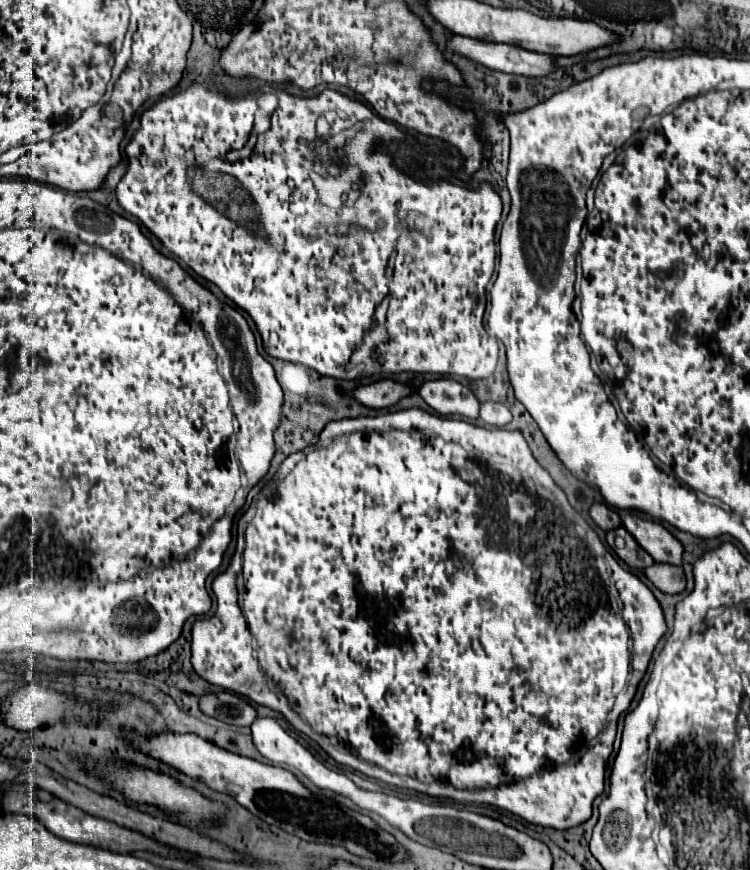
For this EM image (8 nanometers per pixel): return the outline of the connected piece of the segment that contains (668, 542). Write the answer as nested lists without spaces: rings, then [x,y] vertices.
[[[625,514],[621,516],[621,520],[623,520],[623,526],[633,534],[633,538],[655,558],[655,562],[681,566],[683,546],[659,522],[645,520],[635,514]]]

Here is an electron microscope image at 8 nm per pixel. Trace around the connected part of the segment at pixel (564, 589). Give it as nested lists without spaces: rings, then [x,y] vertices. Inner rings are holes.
[[[411,408],[391,416],[361,416],[329,422],[319,438],[319,444],[321,446],[309,446],[291,454],[283,462],[291,470],[275,474],[273,480],[263,486],[257,496],[251,522],[247,528],[238,525],[237,547],[231,564],[213,580],[217,612],[211,618],[197,620],[193,624],[191,664],[195,672],[209,684],[221,686],[281,712],[299,732],[305,732],[311,740],[315,740],[335,762],[351,766],[365,776],[383,780],[392,787],[449,798],[459,803],[493,805],[521,816],[530,824],[557,830],[567,830],[587,822],[591,818],[593,800],[605,790],[605,770],[613,752],[617,720],[628,711],[637,686],[645,676],[651,654],[667,632],[663,610],[653,592],[609,554],[597,532],[579,512],[571,508],[565,492],[533,458],[521,432],[509,432],[503,428],[489,430],[465,420],[439,418],[421,408]],[[240,571],[245,578],[243,610],[237,602],[236,577]]]

